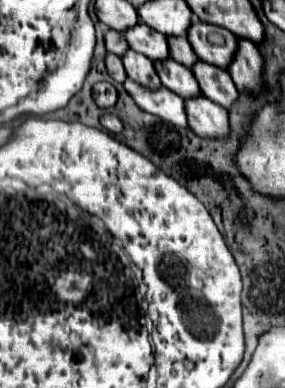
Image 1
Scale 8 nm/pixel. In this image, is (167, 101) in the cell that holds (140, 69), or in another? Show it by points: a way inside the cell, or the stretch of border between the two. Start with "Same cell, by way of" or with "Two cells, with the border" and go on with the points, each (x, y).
Two cells, with the border (128, 77), (131, 78), (132, 81), (138, 82), (140, 85), (143, 86), (148, 86), (149, 88), (154, 88), (161, 85)

